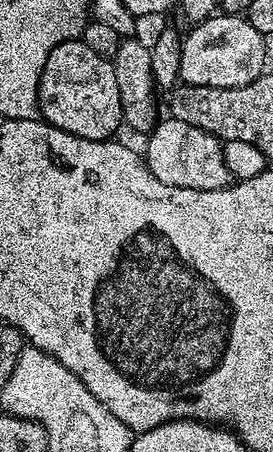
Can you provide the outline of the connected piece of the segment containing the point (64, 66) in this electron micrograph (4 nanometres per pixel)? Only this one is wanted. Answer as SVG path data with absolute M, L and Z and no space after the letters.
M77 39L58 43L54 51L46 59L46 67L42 67L40 86L36 92L38 113L49 125L58 127L70 135L78 135L82 139L91 141L107 141L115 138L122 129L124 116L122 115L122 99L118 96L118 78L114 75L111 60L103 54L98 54L86 43Z

